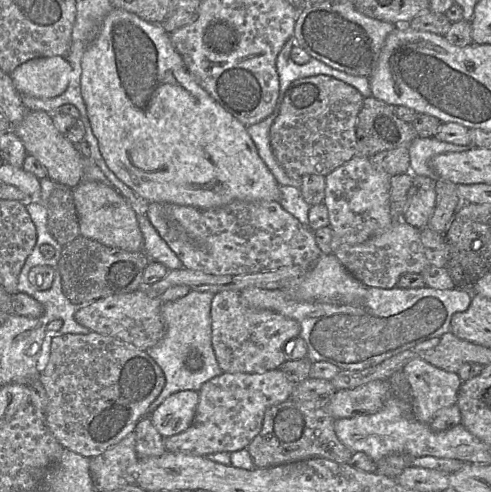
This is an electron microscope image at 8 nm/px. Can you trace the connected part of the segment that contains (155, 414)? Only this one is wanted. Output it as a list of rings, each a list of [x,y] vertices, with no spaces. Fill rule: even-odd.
[[[184,390],[170,395],[152,412],[152,425],[163,438],[184,432],[194,419],[198,401],[197,391]]]

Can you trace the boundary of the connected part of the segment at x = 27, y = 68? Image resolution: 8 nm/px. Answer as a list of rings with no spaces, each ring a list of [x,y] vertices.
[[[62,56],[40,57],[26,61],[10,73],[21,95],[55,98],[68,87],[72,67]]]

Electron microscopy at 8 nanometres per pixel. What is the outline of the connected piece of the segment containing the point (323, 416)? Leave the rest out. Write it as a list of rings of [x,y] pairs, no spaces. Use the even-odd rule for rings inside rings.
[[[290,397],[267,409],[262,428],[247,446],[247,451],[255,468],[270,468],[312,458],[348,463],[353,452],[337,438],[335,421],[326,408],[305,405]]]

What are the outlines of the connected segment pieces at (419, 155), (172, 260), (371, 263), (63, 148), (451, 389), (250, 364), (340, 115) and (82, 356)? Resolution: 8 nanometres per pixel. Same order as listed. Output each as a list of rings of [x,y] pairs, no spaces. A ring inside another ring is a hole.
[[[416,137],[408,146],[410,172],[413,175],[427,176],[434,181],[440,179],[431,168],[431,159],[447,152],[462,152],[472,148],[470,145],[458,146],[432,138]]]
[[[145,203],[142,210],[136,212],[139,228],[141,230],[144,246],[143,252],[150,260],[160,262],[169,270],[181,269],[182,263],[167,243],[160,237],[156,229],[151,225],[145,213]]]
[[[396,218],[383,233],[359,244],[342,244],[333,254],[339,262],[367,287],[392,289],[406,273],[421,274],[430,265],[420,239],[421,230]]]
[[[27,110],[23,120],[12,126],[28,154],[34,156],[55,183],[75,188],[83,181],[83,158],[73,143],[65,138],[54,124],[53,114],[42,110]]]
[[[419,356],[401,372],[410,384],[413,412],[421,423],[430,424],[440,409],[456,404],[463,383],[458,373],[437,368]]]
[[[232,290],[214,294],[211,302],[211,343],[216,361],[222,372],[261,374],[278,369],[286,361],[285,344],[300,335],[300,323],[272,310],[254,308],[241,299],[240,293]]]
[[[316,75],[294,80],[277,104],[277,116],[269,132],[270,146],[279,165],[293,178],[327,176],[352,159],[358,152],[356,122],[363,100],[357,89],[331,76]]]
[[[94,331],[54,337],[49,361],[39,380],[47,395],[44,416],[49,430],[64,448],[87,458],[104,453],[134,432],[138,421],[148,415],[150,405],[165,385],[162,370],[145,350]]]

